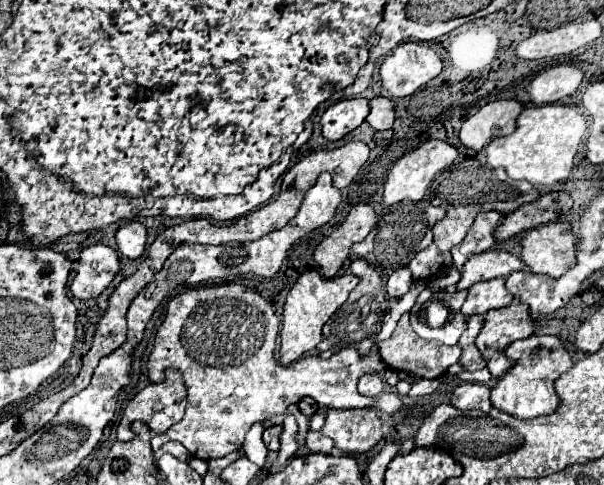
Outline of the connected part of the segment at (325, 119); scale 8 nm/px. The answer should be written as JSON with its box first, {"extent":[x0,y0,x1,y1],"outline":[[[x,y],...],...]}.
{"extent":[321,99,369,141],"outline":[[[343,99],[335,105],[331,105],[323,117],[321,117],[321,127],[323,127],[323,137],[329,141],[339,141],[353,129],[365,121],[369,113],[369,101],[367,99]]]}

